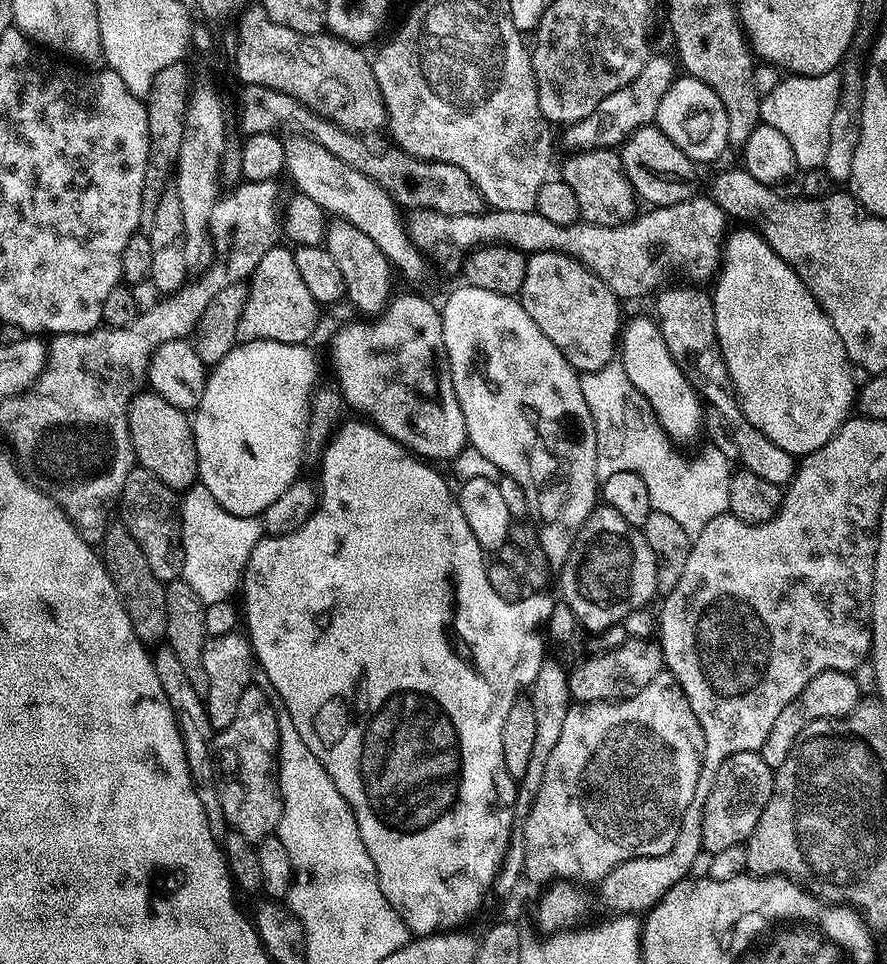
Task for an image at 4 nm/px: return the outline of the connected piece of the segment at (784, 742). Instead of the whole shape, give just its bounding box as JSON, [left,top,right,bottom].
[759,670,862,770]

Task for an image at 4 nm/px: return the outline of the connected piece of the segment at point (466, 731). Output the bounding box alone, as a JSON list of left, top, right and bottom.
[242,421,554,937]

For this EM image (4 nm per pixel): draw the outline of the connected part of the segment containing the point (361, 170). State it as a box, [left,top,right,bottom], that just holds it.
[240,84,485,216]

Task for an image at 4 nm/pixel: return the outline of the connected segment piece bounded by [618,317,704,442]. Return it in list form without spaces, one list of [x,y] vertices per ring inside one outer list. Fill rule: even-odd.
[[[636,318],[623,327],[618,356],[627,377],[650,402],[659,424],[673,441],[681,442],[700,432],[703,423],[703,405],[697,391],[684,377],[666,349],[659,325],[651,318]]]

